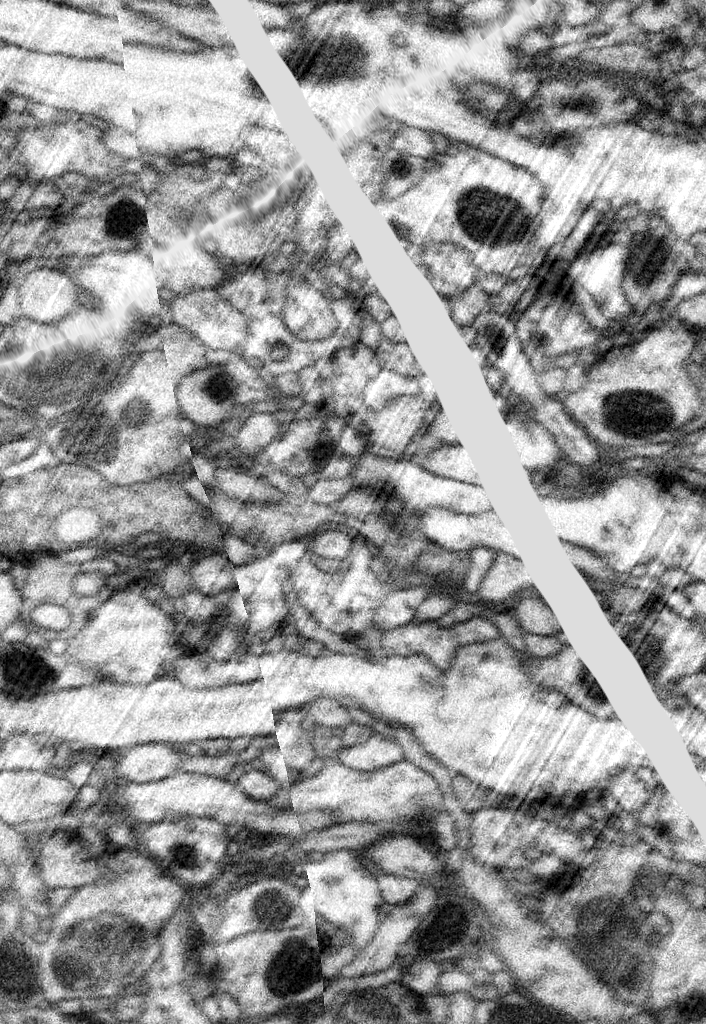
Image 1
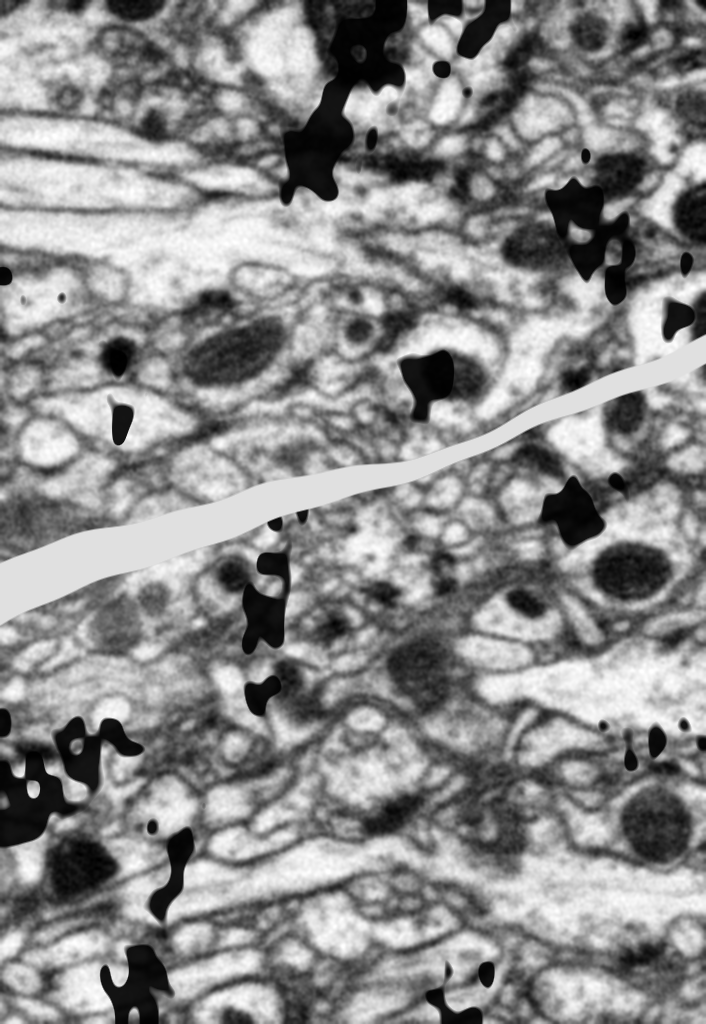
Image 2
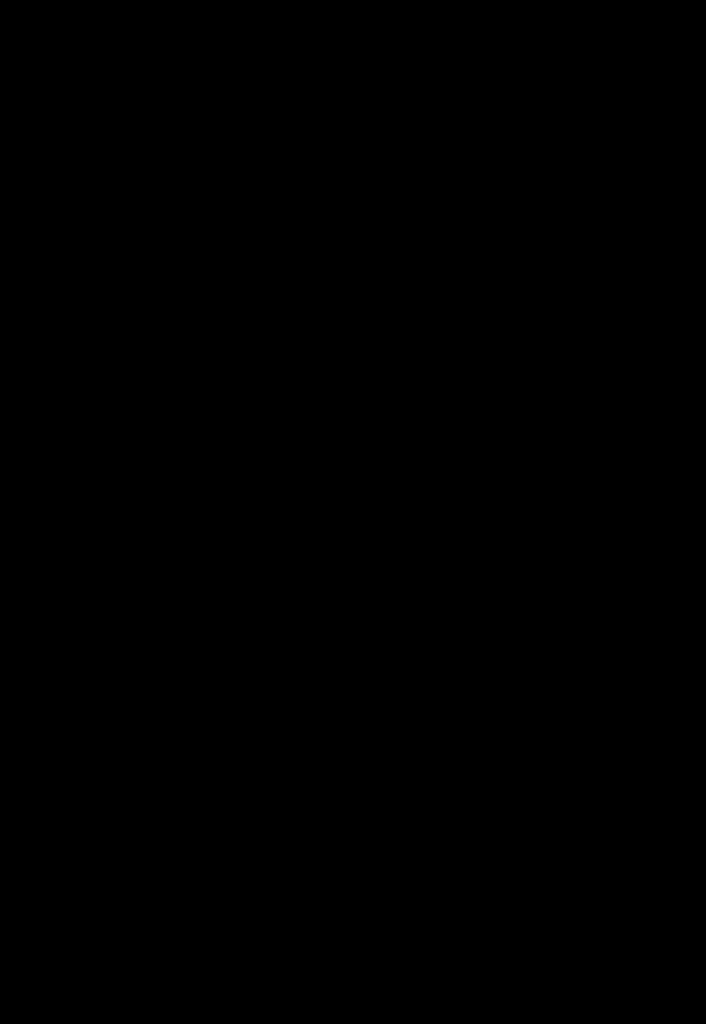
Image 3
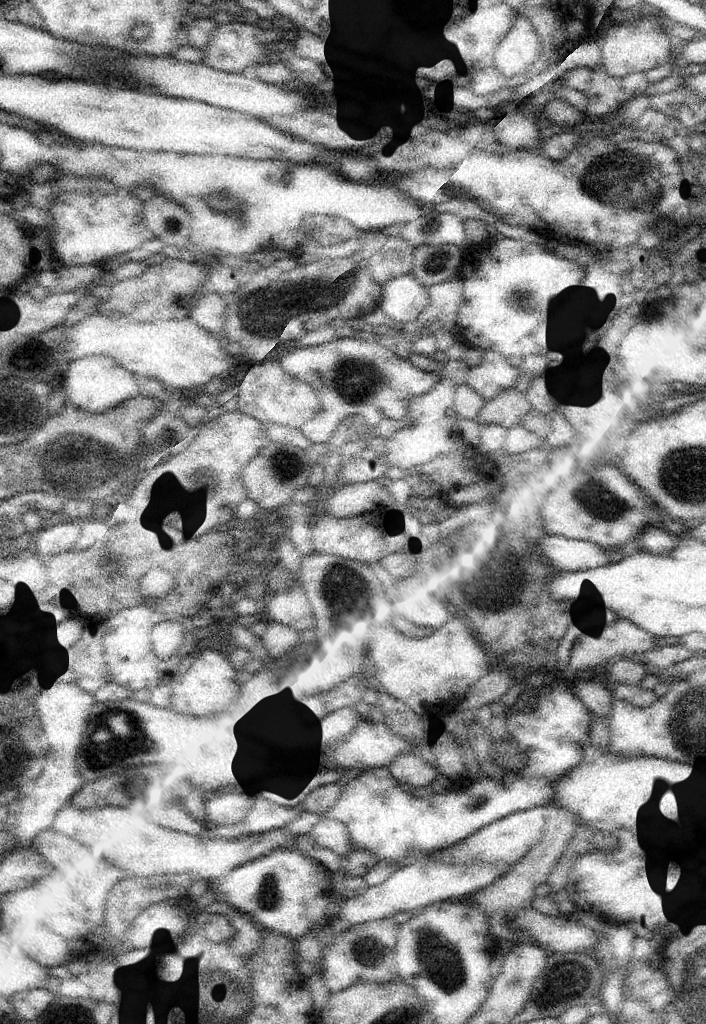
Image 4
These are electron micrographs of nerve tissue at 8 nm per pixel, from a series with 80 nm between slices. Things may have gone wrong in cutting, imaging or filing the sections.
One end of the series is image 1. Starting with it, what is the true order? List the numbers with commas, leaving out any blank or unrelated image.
1, 2, 4

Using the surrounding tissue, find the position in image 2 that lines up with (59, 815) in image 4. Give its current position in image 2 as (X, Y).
(28, 947)

